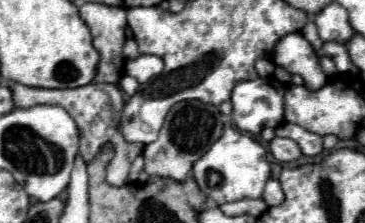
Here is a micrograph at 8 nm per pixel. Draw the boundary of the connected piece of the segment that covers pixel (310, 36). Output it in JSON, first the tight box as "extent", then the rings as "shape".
{"extent":[301,19,323,53],"shape":[[[311,19],[311,23],[307,23],[307,27],[303,27],[301,35],[303,35],[303,37],[313,45],[313,49],[319,53],[319,47],[323,47],[323,41],[319,39],[319,35],[317,35],[317,31],[315,31],[315,23],[313,23],[313,19]]]}

